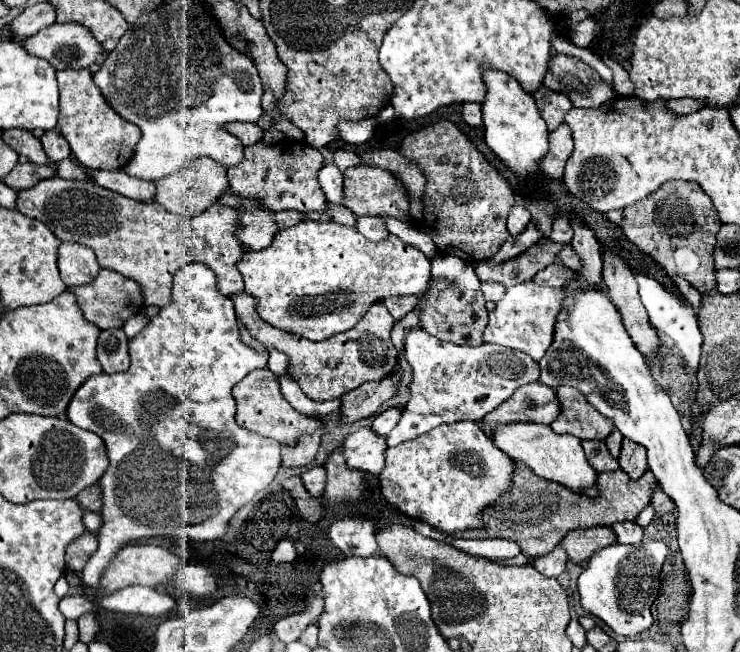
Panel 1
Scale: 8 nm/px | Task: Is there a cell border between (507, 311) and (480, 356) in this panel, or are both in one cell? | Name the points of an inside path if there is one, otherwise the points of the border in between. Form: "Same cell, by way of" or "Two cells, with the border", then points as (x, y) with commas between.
Two cells, with the border (485, 343), (503, 345), (510, 349), (523, 351), (526, 355), (532, 357), (534, 361), (539, 362)

